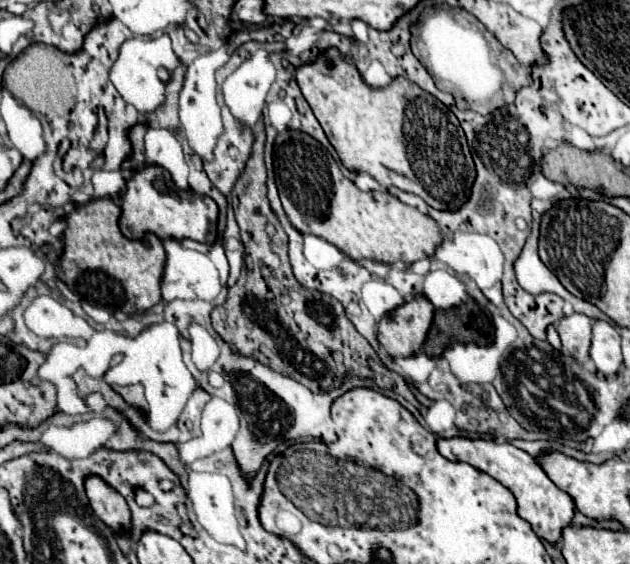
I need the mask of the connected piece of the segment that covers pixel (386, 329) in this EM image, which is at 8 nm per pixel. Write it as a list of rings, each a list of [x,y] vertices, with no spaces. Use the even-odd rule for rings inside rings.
[[[427,298],[411,300],[379,322],[377,342],[393,358],[407,358],[421,352],[433,322],[433,304]]]

